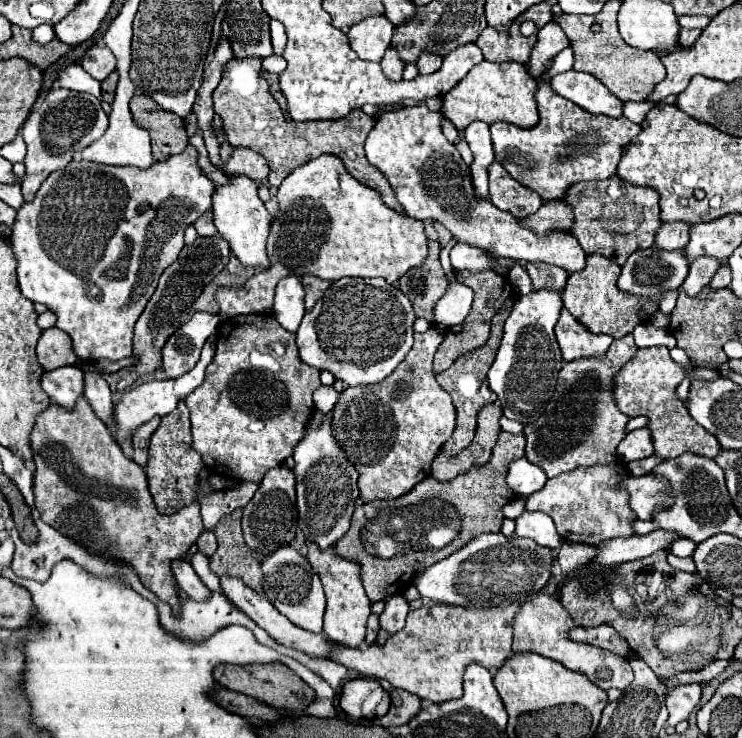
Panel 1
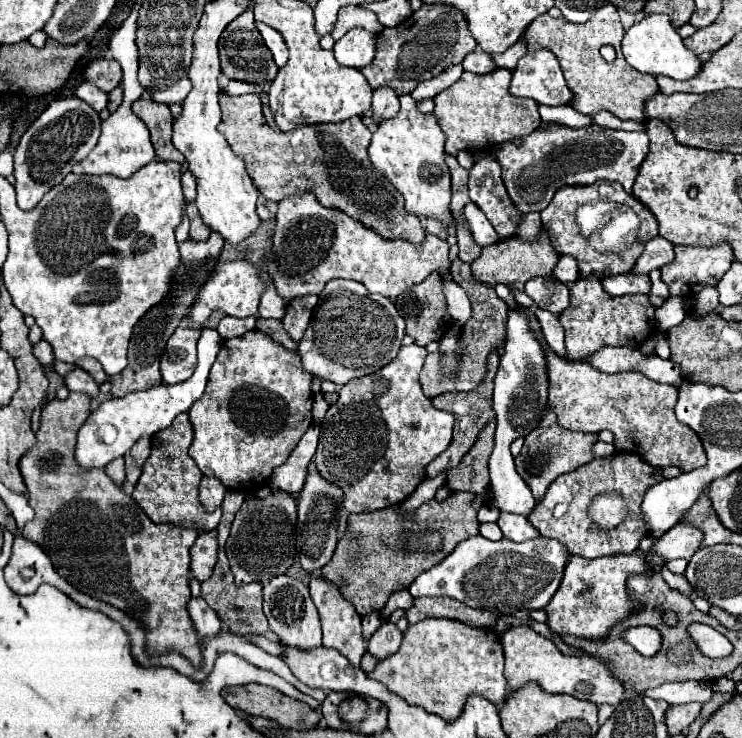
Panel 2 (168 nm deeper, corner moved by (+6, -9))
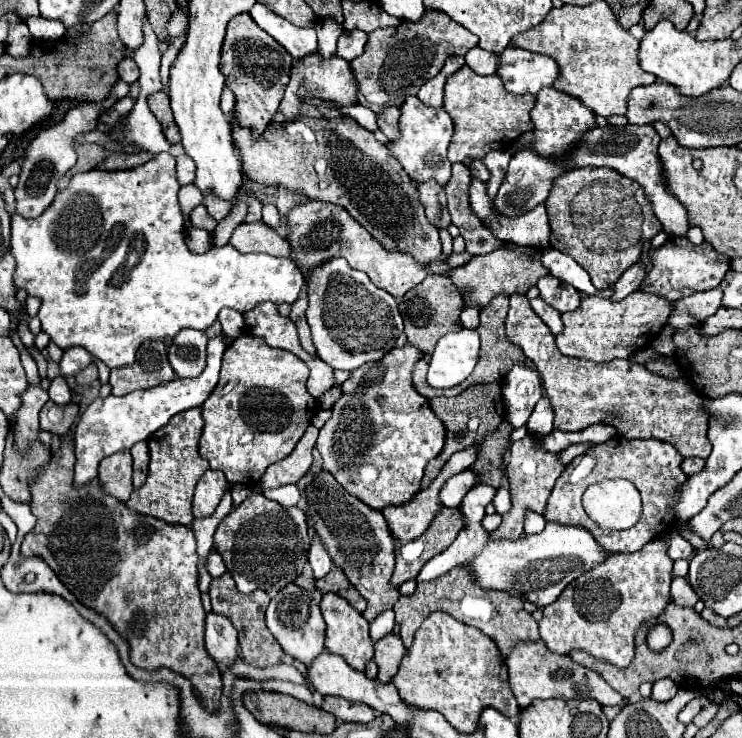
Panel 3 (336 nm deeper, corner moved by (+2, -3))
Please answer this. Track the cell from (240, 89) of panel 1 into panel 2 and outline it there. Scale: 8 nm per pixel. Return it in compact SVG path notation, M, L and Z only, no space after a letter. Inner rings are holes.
M222 91L220 107L222 121L218 131L226 137L232 151L246 163L248 175L268 201L280 201L286 195L314 191L322 205L344 211L346 215L372 227L382 237L408 239L412 243L424 241L426 231L422 229L420 219L404 211L402 195L398 195L398 191L372 167L366 153L372 133L360 117L340 123L306 125L302 145L292 147L292 133L276 131L266 123L258 95L232 97ZM298 153L304 153L304 159L298 159L296 163L294 155Z

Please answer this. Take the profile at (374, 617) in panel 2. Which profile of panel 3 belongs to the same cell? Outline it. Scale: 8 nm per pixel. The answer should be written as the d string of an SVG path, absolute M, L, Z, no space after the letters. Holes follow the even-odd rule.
M324 469L314 477L306 489L306 499L310 505L310 527L320 537L324 549L336 567L344 571L348 581L358 589L358 593L368 601L364 617L372 621L378 613L392 609L400 597L398 587L390 585L394 571L394 539L388 531L386 519L380 511L362 505L356 497L350 497L330 473Z

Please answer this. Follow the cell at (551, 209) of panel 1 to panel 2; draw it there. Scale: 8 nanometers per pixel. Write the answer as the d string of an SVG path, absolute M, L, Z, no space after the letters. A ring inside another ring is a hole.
M542 229L542 235L534 241L524 241L524 239L518 239L514 235L514 237L508 237L508 239L500 239L498 243L494 243L490 247L484 247L480 257L472 263L472 273L478 281L484 281L488 285L504 283L504 285L514 285L522 291L524 283L530 281L532 277L550 275L554 265L558 263L558 257L560 255L554 251L554 245L550 243L546 229Z

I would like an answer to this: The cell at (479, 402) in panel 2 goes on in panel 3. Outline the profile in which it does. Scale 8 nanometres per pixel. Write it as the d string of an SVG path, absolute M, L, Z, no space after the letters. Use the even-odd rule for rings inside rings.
M480 383L480 385L468 387L458 397L452 397L452 399L446 399L446 397L432 399L430 407L432 407L432 411L436 413L436 417L446 427L446 443L444 443L444 449L440 451L440 455L434 457L426 465L424 479L422 479L422 489L426 489L432 483L432 479L440 473L442 465L450 459L452 453L462 451L462 449L466 449L470 445L482 443L484 437L488 433L492 433L494 429L498 429L498 425L504 421L504 403L502 403L502 393L500 393L500 383L486 383L486 385Z

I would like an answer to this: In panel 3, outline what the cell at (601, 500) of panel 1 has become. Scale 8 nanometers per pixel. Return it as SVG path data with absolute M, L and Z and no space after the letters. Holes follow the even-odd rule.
M614 437L606 443L594 445L586 454L578 456L572 460L570 465L566 465L564 473L558 477L548 507L546 507L546 521L558 521L562 525L580 525L586 527L594 539L608 549L610 553L632 553L642 549L648 541L656 539L656 535L664 535L672 529L674 525L674 497L678 495L678 489L686 483L686 475L680 469L684 457L670 445L662 443L658 439L624 439L624 437ZM602 479L628 479L634 483L634 487L642 495L642 517L640 521L628 529L628 531L592 531L592 519L586 515L582 507L582 493L590 483L602 481Z

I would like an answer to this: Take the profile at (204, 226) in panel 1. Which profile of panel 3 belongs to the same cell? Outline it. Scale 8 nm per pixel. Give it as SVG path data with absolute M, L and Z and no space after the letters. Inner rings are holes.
M198 205L192 213L190 213L190 221L194 227L200 227L200 229L206 229L206 231L212 231L216 227L216 221L208 215L206 207L204 205Z

